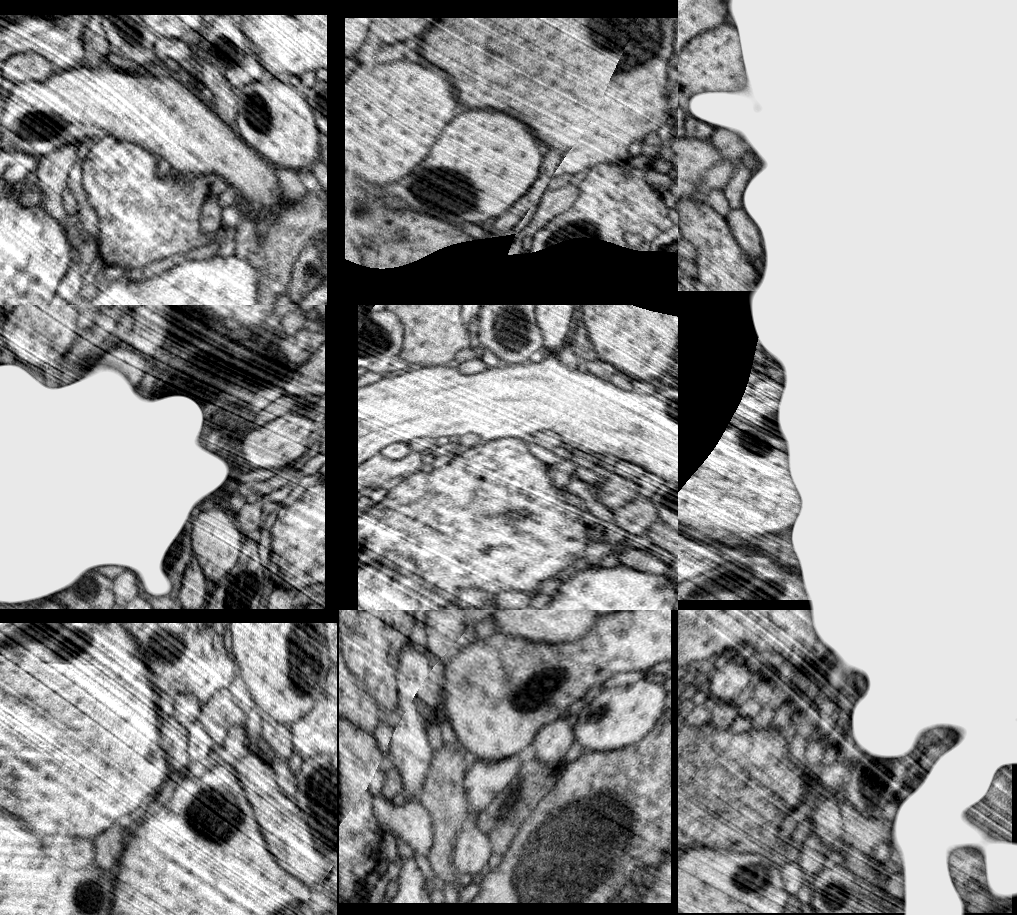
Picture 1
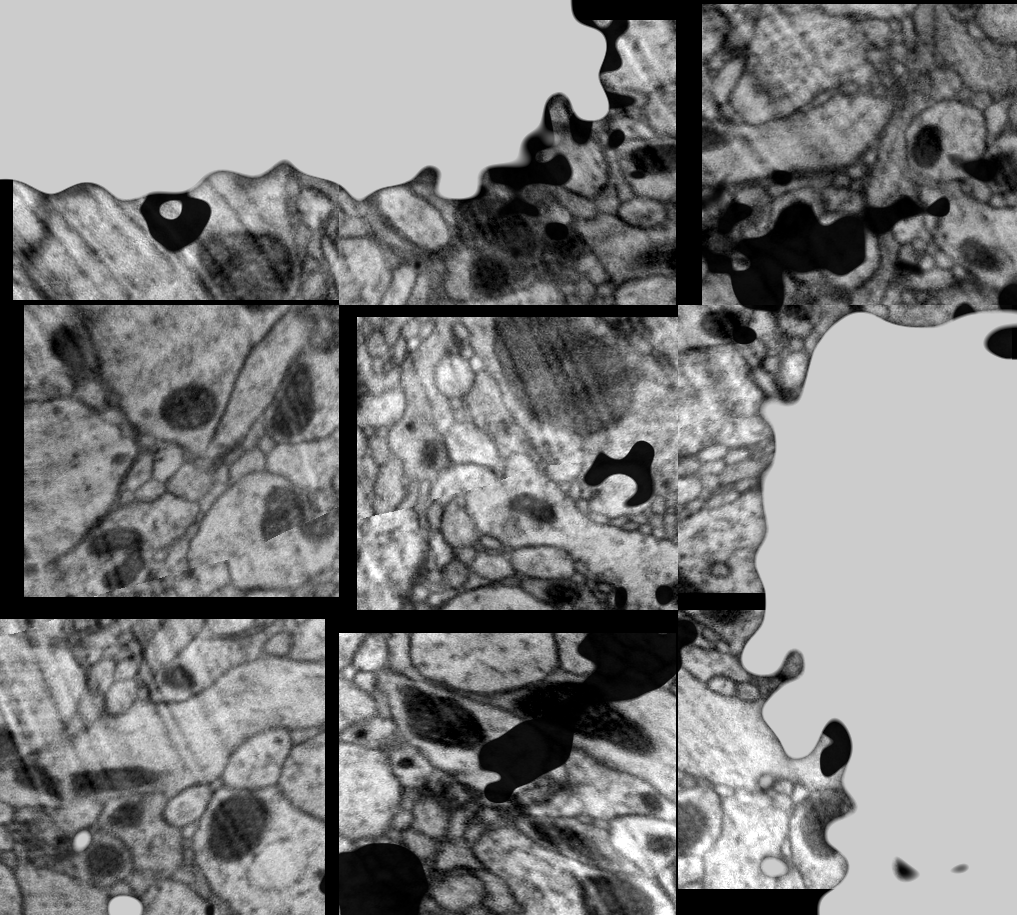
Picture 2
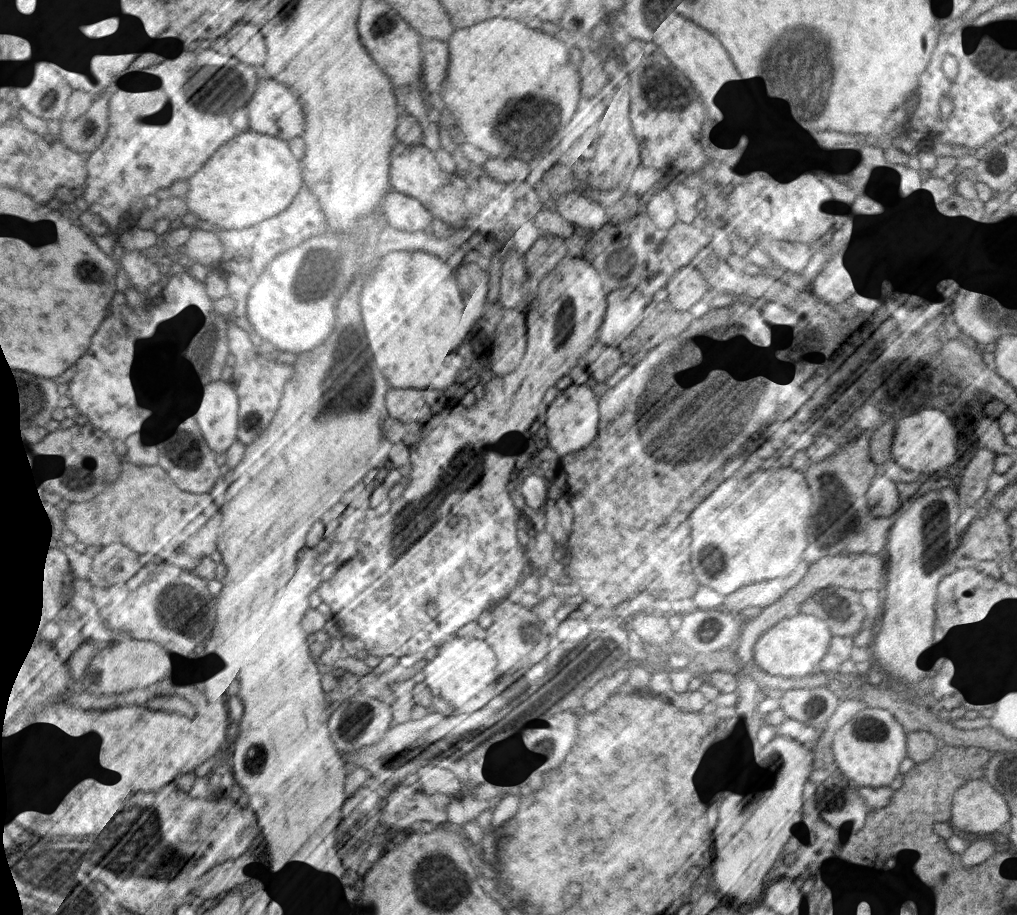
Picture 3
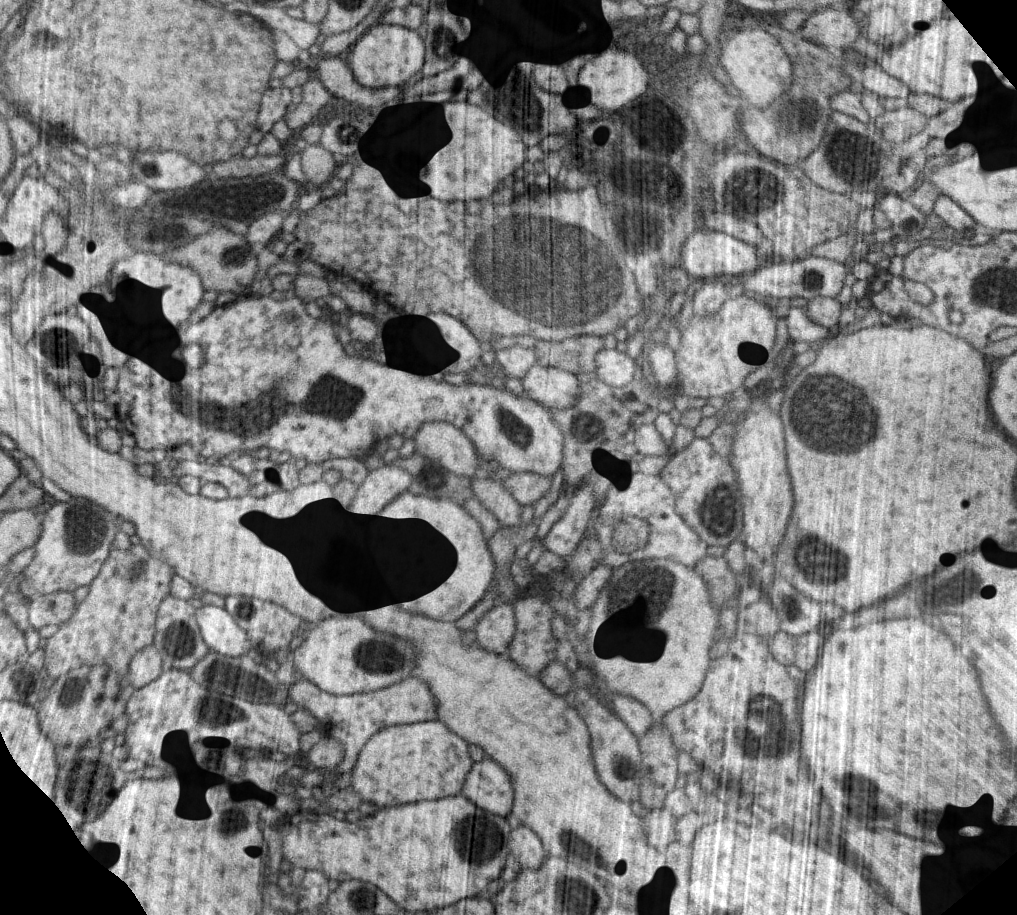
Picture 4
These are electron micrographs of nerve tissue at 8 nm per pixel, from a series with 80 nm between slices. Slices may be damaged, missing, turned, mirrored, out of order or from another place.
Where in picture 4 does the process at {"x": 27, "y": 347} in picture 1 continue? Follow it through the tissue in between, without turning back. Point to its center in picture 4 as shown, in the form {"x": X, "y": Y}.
{"x": 715, "y": 358}

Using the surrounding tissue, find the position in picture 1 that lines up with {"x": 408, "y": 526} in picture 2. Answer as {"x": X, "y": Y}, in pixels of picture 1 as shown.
{"x": 386, "y": 611}

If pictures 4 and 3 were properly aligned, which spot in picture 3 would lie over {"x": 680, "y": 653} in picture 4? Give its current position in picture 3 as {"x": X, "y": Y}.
{"x": 507, "y": 54}

